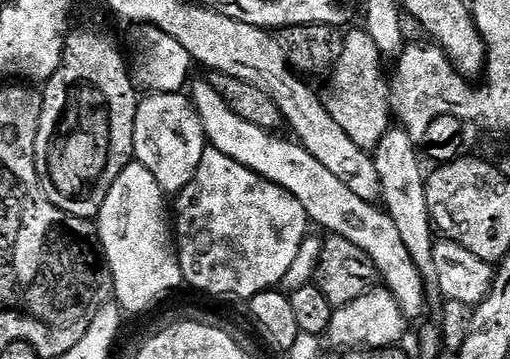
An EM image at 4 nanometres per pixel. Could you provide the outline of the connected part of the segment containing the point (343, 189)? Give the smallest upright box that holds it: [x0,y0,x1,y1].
[189,82,427,318]

